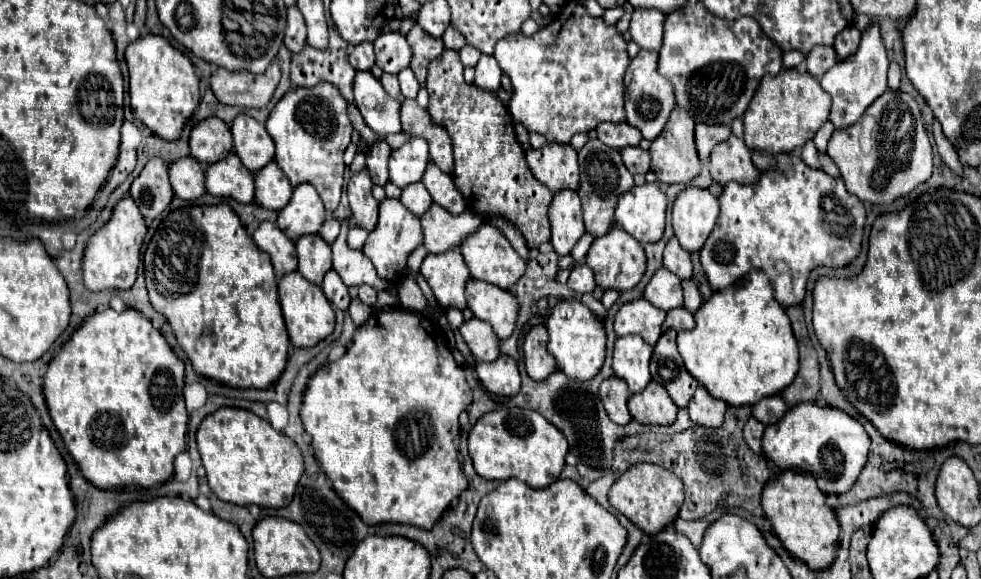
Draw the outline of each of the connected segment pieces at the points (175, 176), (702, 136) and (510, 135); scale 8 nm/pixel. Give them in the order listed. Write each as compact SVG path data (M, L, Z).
M192 156L180 158L170 166L170 184L178 198L196 200L204 194L204 168Z
M696 124L696 150L700 162L708 162L708 156L712 148L718 142L724 142L730 136L728 126L708 126L708 124Z
M446 48L440 58L430 62L426 78L426 90L430 94L428 112L452 138L454 184L472 210L482 216L512 222L522 232L528 248L538 250L540 244L550 240L548 206L552 192L530 172L522 146L516 140L514 122L500 98L480 90L476 84L468 84L462 70L458 52Z

